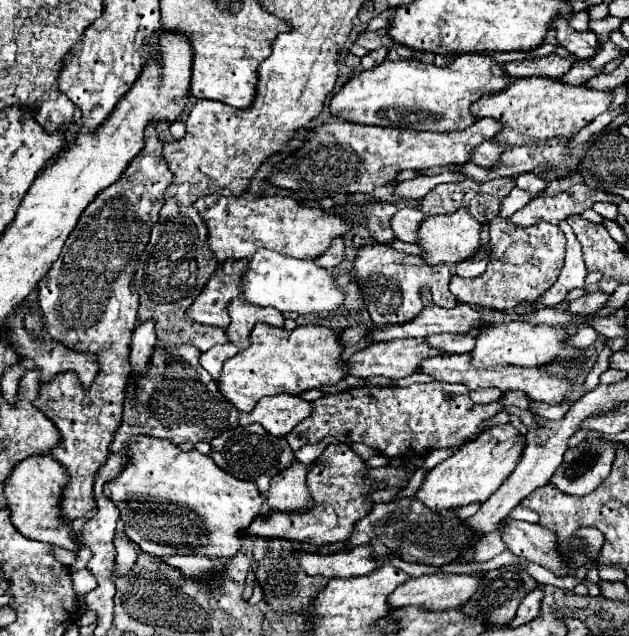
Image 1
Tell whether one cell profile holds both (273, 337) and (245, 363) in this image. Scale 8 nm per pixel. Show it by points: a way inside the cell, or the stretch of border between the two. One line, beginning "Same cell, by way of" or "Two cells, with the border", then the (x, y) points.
Same cell, by way of (254, 359)

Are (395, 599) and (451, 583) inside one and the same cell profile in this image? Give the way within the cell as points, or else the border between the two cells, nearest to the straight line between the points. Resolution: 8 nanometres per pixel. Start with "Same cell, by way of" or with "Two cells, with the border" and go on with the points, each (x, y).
Same cell, by way of (429, 595)

